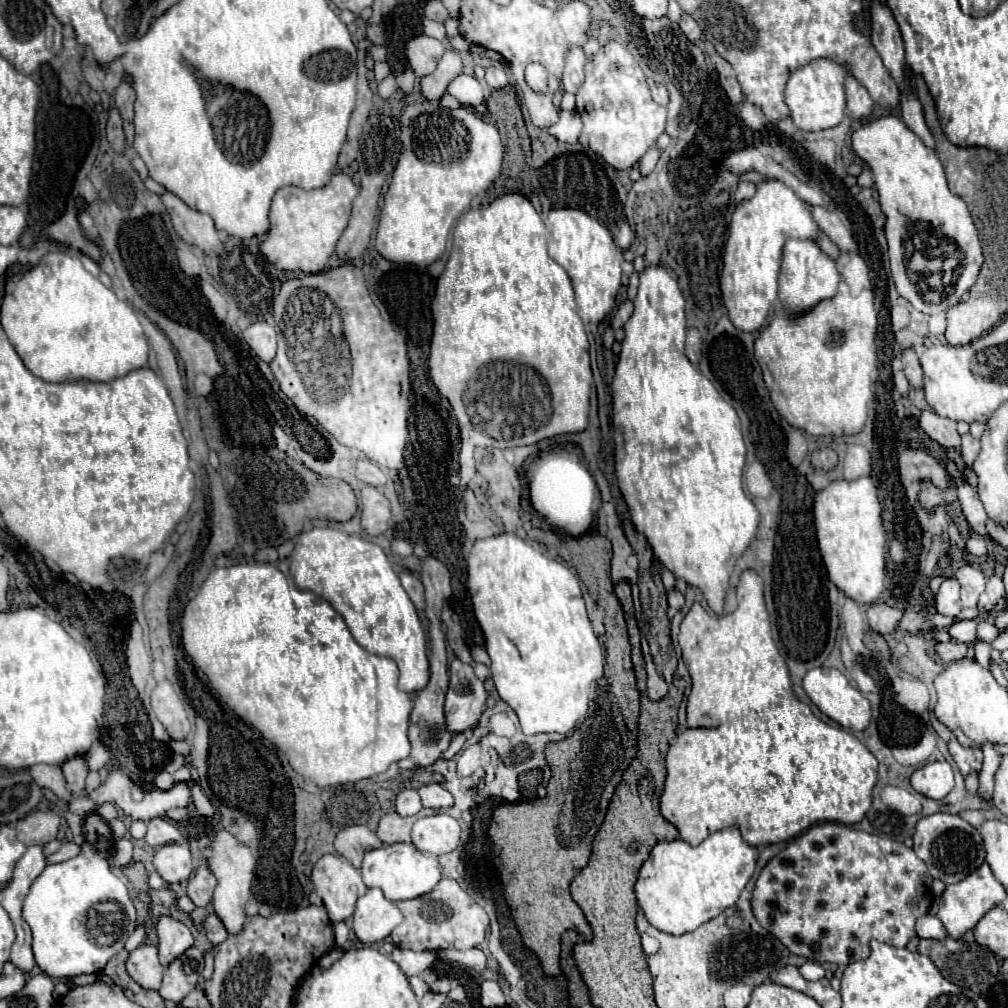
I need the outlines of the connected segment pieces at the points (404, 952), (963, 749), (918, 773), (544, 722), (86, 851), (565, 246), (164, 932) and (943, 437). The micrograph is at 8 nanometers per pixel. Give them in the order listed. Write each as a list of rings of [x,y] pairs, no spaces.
[[[396,947],[392,953],[390,953],[390,957],[398,963],[398,967],[408,975],[408,977],[412,977],[412,975],[420,975],[424,969],[428,969],[432,963],[434,963],[434,959],[436,959],[436,955],[432,953],[432,951],[420,951],[420,953],[416,953],[416,951],[410,951],[410,949],[400,949],[400,947]]]
[[[952,737],[952,739],[948,741],[948,751],[950,751],[952,759],[956,761],[956,765],[958,765],[958,769],[962,771],[964,777],[966,777],[970,771],[982,767],[982,749],[980,749],[980,747],[966,747],[966,745],[962,745],[956,737]]]
[[[934,761],[916,769],[910,783],[924,797],[944,799],[954,787],[954,773],[948,761]]]
[[[508,533],[478,539],[466,561],[468,591],[474,605],[474,615],[486,637],[486,651],[492,659],[492,681],[498,695],[514,709],[526,735],[570,735],[586,719],[590,687],[604,675],[605,664],[602,645],[592,633],[588,621],[580,581],[566,565],[542,555],[524,539]]]
[[[86,841],[76,857],[58,865],[46,865],[24,899],[22,919],[32,929],[32,951],[36,965],[52,979],[66,979],[80,973],[100,973],[106,963],[124,949],[126,939],[136,927],[136,911],[128,895],[128,887],[116,873],[112,873],[108,857],[108,851],[102,851]]]
[[[552,209],[548,215],[552,241],[548,245],[548,255],[562,265],[574,285],[578,313],[584,323],[600,323],[616,305],[616,293],[620,289],[620,249],[616,247],[608,227],[598,219],[582,213],[580,209]]]
[[[160,917],[156,923],[156,933],[158,933],[158,949],[160,949],[162,967],[168,967],[194,943],[190,929],[172,917]]]
[[[926,409],[926,411],[922,411],[920,427],[928,433],[930,439],[938,441],[942,447],[960,453],[960,435],[956,431],[956,421],[944,419],[944,417],[936,415],[934,411]]]

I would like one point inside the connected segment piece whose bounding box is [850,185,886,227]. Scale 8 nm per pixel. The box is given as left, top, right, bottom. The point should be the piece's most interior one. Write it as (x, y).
(867, 196)

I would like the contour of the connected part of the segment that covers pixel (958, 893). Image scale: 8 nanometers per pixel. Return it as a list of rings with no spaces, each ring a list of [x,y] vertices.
[[[984,863],[982,867],[978,867],[974,873],[970,873],[970,877],[948,885],[942,893],[942,901],[940,901],[940,909],[938,909],[938,919],[944,923],[946,931],[950,937],[960,939],[968,929],[974,929],[974,925],[996,905],[1002,903],[1002,899],[1006,897],[1006,889],[1002,887],[1002,883],[994,877],[992,869]]]

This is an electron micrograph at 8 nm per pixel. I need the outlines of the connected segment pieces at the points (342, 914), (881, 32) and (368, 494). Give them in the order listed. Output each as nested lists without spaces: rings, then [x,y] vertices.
[[[322,855],[312,869],[312,883],[332,923],[348,919],[358,897],[368,891],[360,871],[340,855]]]
[[[880,1],[872,3],[870,15],[872,15],[872,45],[882,57],[884,65],[890,69],[898,87],[902,89],[904,87],[904,43],[902,43],[898,23],[892,11]]]
[[[372,485],[362,487],[362,527],[368,535],[382,535],[392,521],[388,497]]]

